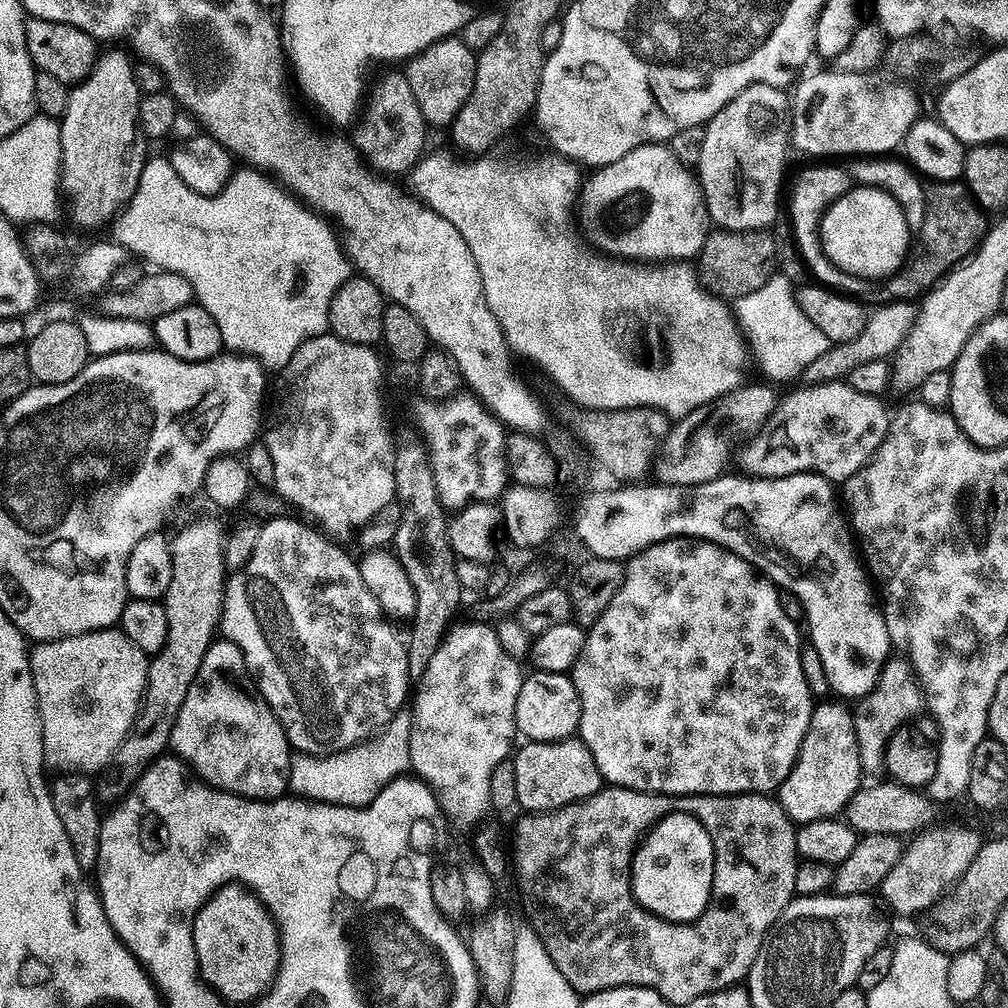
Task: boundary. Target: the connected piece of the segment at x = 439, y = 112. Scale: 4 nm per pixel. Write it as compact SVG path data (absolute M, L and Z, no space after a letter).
M459 38L434 42L407 61L406 75L410 90L414 90L414 98L418 102L418 110L422 110L425 125L451 125L474 86L476 62L477 53L469 50Z

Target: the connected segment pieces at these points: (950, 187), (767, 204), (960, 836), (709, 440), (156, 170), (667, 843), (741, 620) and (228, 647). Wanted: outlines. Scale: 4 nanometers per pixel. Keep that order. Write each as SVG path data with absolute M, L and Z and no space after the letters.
M939 181L925 189L925 213L918 229L920 242L911 247L904 267L874 291L871 303L882 305L894 300L911 301L927 293L943 276L979 247L988 229L987 216L972 199L967 185L961 181Z
M755 84L754 86L746 86L746 90L742 90L742 94L738 94L730 102L726 102L726 106L722 106L722 110L718 110L718 114L714 114L714 118L703 125L704 137L702 138L702 158L698 165L698 179L700 181L700 189L704 195L706 202L706 210L708 211L708 219L716 228L725 228L731 232L758 232L761 230L771 229L772 223L776 220L776 215L782 212L782 192L780 196L780 183L784 180L784 159L790 153L790 96L783 88L775 88L769 84Z
M938 824L923 829L907 841L894 870L890 870L880 883L878 892L884 895L883 903L888 903L900 916L915 917L925 912L962 878L962 874L966 874L966 866L970 866L970 862L974 862L974 854L978 854L982 836L970 825Z
M748 382L735 388L733 392L726 394L707 409L708 417L701 424L699 411L679 417L664 435L660 451L656 454L655 479L662 484L690 486L710 482L721 475L725 471L724 462L732 448L732 436L747 437L756 432L778 403L777 393L772 393L767 388L769 385L764 384Z
M160 156L154 157L153 160L152 157L145 159L142 178L138 182L136 192L132 195L132 201L124 205L122 211L115 217L111 228L113 227L112 232L116 235L113 236L115 243L122 245L131 255L133 252L134 255L156 264L152 266L157 269L180 274L186 278L187 282L190 282L195 303L201 304L210 314L210 318L214 318L214 322L218 326L218 334L222 334L222 345L229 353L251 356L266 370L272 370L272 368L279 370L286 366L286 362L290 362L294 350L298 350L298 346L302 346L302 342L315 336L325 335L329 331L328 304L334 298L337 290L348 281L350 265L333 225L325 217L313 212L311 208L297 200L273 177L251 166L244 166L241 169L241 172L240 169L233 171L227 186L217 196L203 196L190 190L190 186L186 186L186 182L182 182L182 178L178 178L171 159L164 157L163 160Z
M672 811L660 819L632 858L632 893L641 906L663 920L691 923L705 910L713 884L713 842L693 815Z
M678 536L644 548L624 564L622 586L610 598L606 610L587 629L584 645L570 669L572 684L580 699L578 738L590 750L601 777L609 785L639 792L660 792L663 796L737 796L743 792L772 794L790 774L810 726L814 697L806 674L802 674L800 645L802 632L797 621L786 618L780 601L781 589L767 576L756 571L750 562L730 550L698 540Z
M223 638L213 639L212 644L206 650L206 654L202 658L202 666L198 666L198 674L194 678L190 690L186 690L186 702L182 702L182 710L178 710L178 718L174 722L170 748L199 779L203 780L205 784L209 784L211 788L217 788L219 792L229 792L235 796L244 796L248 800L278 800L289 791L288 775L290 774L290 766L294 755L293 749L288 743L286 734L282 730L274 710L270 710L268 703L260 697L260 692L256 689L256 681L248 673L248 667L242 658L242 650L238 646L234 646L234 642L229 640Z

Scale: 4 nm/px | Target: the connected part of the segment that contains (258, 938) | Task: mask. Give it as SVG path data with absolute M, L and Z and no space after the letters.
M235 882L221 887L200 908L192 923L200 977L227 1003L253 1001L275 980L280 964L279 932L255 893Z

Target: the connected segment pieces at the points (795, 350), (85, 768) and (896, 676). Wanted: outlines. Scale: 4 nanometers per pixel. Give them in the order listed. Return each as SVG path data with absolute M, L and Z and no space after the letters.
M773 274L758 290L740 296L734 301L734 315L740 331L746 337L751 355L760 363L760 368L772 380L792 380L803 377L806 366L818 358L826 347L822 330L802 314L794 303L794 285L786 277Z
M111 627L37 643L28 661L36 678L45 765L60 774L96 774L107 768L140 713L149 657L124 632Z
M890 658L880 671L878 682L870 690L870 694L859 697L851 709L854 722L854 734L858 738L858 758L860 770L865 777L876 778L879 772L885 771L884 749L888 747L890 738L902 727L911 725L919 712L925 711L922 689L907 659Z

